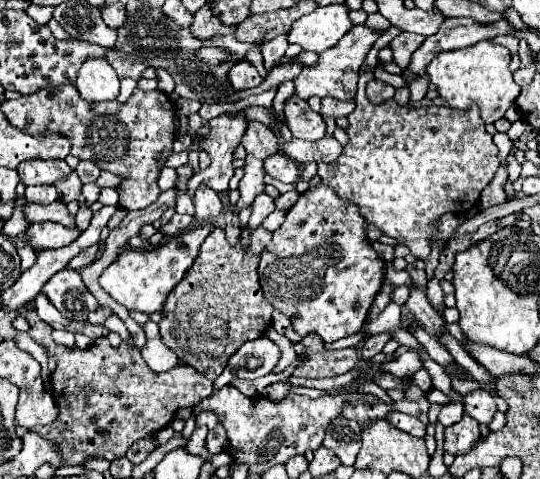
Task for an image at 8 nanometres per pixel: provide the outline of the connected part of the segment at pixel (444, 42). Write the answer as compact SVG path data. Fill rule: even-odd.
M445 19L439 31L425 39L421 49L413 53L413 69L405 69L403 77L413 81L415 77L425 73L427 63L437 57L441 51L453 51L461 47L471 47L483 39L495 39L499 35L509 35L515 29L507 19L499 19L495 23L477 23L473 19Z

